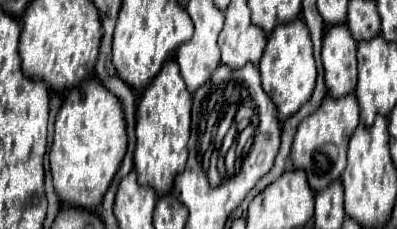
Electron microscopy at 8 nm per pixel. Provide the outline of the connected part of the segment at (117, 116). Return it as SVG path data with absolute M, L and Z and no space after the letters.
M86 79L68 93L56 115L54 141L48 157L56 193L74 207L96 209L112 183L112 177L120 169L124 153L126 123L120 101L98 79Z

